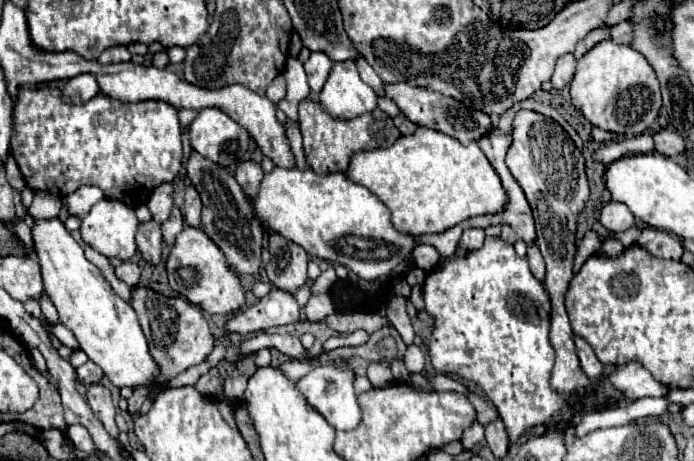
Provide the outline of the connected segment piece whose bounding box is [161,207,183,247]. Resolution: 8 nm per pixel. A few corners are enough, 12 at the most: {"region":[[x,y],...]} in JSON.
{"region":[[173,207],[161,225],[163,241],[171,247],[183,229],[183,217]]}

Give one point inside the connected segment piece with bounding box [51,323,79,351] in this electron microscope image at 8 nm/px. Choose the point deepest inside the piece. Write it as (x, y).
(62, 333)

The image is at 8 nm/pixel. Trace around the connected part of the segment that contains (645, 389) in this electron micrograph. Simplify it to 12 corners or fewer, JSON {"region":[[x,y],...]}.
{"region":[[639,361],[617,365],[609,381],[629,399],[665,397]]}

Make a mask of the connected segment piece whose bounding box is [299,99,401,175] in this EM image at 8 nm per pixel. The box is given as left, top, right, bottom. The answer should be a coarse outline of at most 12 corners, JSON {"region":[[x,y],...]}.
{"region":[[319,103],[299,105],[307,163],[347,171],[353,153],[393,145],[401,133],[375,109],[351,121]]}

